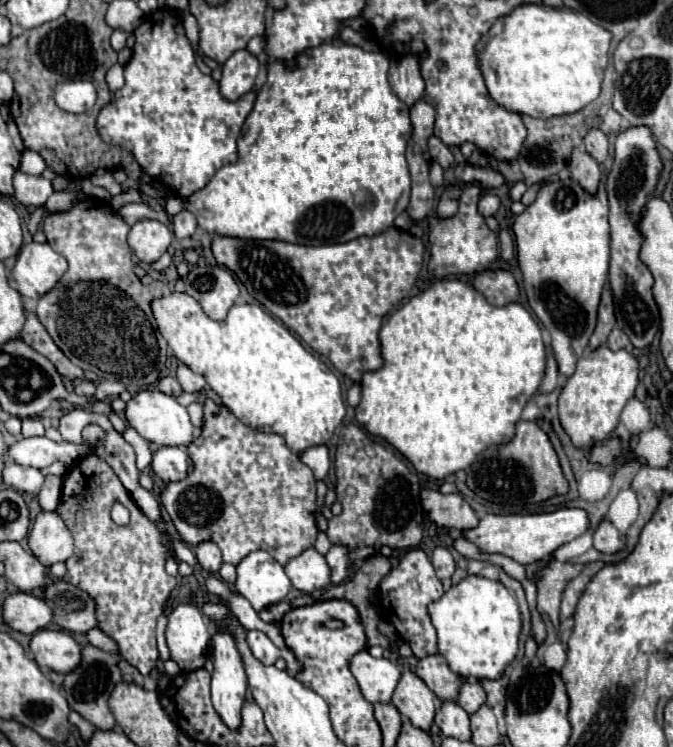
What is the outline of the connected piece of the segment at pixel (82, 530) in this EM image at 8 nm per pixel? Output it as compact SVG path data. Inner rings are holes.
M95 455L85 457L83 461L75 463L67 471L67 475L63 479L63 495L61 495L61 503L59 503L57 511L63 515L67 527L71 529L71 533L75 537L75 553L73 553L73 557L67 559L67 575L63 579L67 583L73 583L79 589L87 591L95 599L99 629L103 633L107 633L111 639L115 639L119 645L121 657L129 665L137 667L143 677L147 677L151 673L151 669L155 669L157 659L159 659L157 641L155 641L157 619L163 613L167 597L177 583L175 577L165 573L167 549L161 543L157 527L141 513L141 509L137 509L137 505L129 497L129 491L121 485L117 475L113 473L113 469L107 463L103 463L101 459L97 459ZM117 501L129 509L129 513L131 513L129 525L119 527L111 519L111 507Z

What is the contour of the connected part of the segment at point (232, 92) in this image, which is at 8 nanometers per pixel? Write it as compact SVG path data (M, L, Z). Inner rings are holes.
M239 49L237 53L233 53L233 57L225 61L223 77L219 81L223 97L229 101L235 101L247 91L251 91L255 85L259 67L261 67L259 59L247 49Z

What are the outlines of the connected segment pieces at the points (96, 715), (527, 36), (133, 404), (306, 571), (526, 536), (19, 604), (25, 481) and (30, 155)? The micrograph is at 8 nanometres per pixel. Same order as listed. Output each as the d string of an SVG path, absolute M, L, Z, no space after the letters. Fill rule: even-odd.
M85 645L81 665L75 671L65 675L65 697L69 701L69 707L77 711L81 717L85 717L89 723L93 723L97 731L115 729L115 717L109 711L107 701L109 701L113 687L121 681L121 671L117 667L119 659L121 659L119 655L111 655L93 645Z
M519 5L513 13L499 17L491 29L477 43L477 63L481 67L489 95L507 111L529 115L537 119L549 119L557 115L577 113L599 97L603 71L607 67L611 33L601 25L595 25L583 13L569 7L549 5Z
M143 389L127 401L125 409L127 423L147 441L153 441L157 445L189 445L193 441L193 425L189 421L187 409L175 401L175 397L169 397L161 393L159 389Z
M309 547L301 555L289 559L285 573L291 579L291 585L303 593L313 593L329 585L329 565L315 547Z
M563 507L553 513L535 515L485 515L475 529L465 531L465 539L473 541L485 553L501 553L515 559L521 565L529 565L551 557L555 549L581 537L587 529L589 517L585 509Z
M19 591L5 599L3 619L7 625L11 625L11 629L33 635L53 621L53 609L45 605L45 599Z
M9 463L3 471L3 481L17 489L17 491L29 491L29 493L39 493L43 483L45 483L45 475L41 473L41 469L33 469L33 467L25 467L25 465L17 465L17 463Z
M23 151L21 155L21 167L19 167L23 173L29 173L29 175L41 175L47 165L45 165L45 159L35 153L35 151Z

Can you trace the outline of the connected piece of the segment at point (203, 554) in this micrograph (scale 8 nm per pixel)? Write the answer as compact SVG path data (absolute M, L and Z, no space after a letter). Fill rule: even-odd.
M203 541L195 547L195 557L201 563L201 567L209 573L219 573L219 567L223 563L221 551L213 541Z

